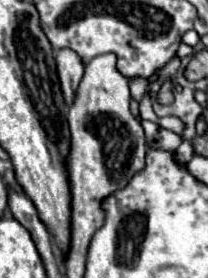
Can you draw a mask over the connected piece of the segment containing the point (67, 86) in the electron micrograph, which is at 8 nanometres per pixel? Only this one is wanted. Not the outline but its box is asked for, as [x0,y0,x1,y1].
[54,48,84,106]

